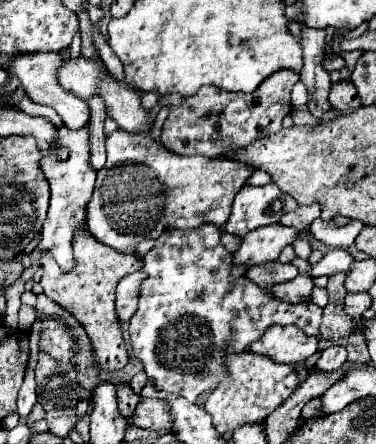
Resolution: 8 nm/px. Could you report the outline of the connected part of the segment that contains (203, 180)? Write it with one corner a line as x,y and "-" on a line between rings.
117,129
106,138
106,152
107,160
97,173
95,193
87,211
87,231
103,245
117,251
125,251
143,239
157,239
169,229
197,229
207,223
223,227
229,219
235,195
255,171
253,165
231,159
213,161
207,157
177,157
149,136
131,134
123,129

